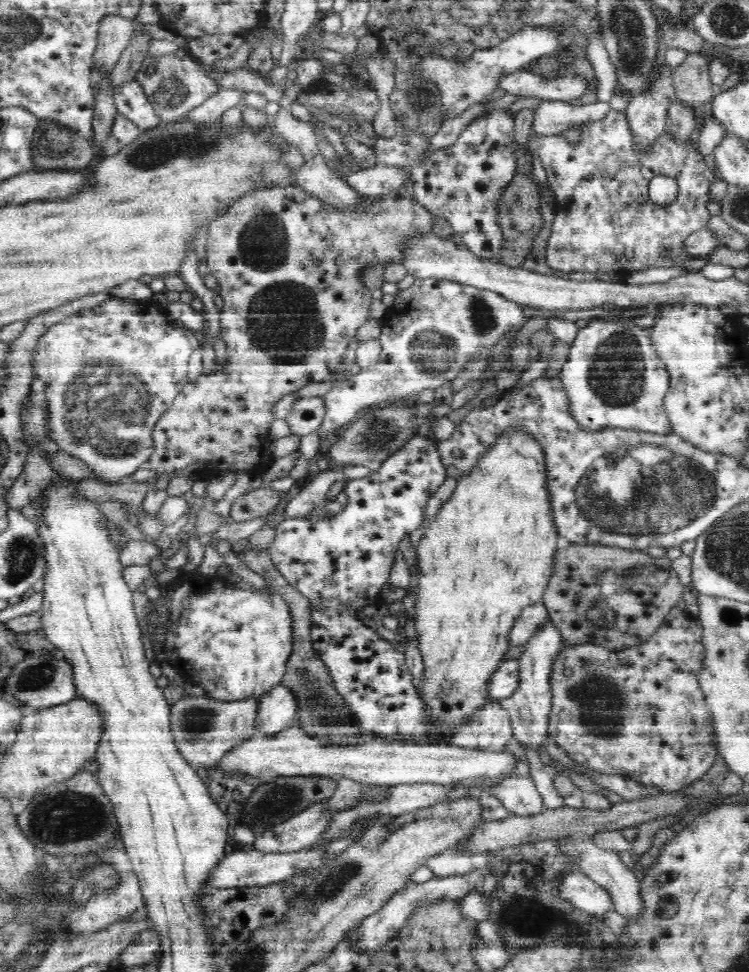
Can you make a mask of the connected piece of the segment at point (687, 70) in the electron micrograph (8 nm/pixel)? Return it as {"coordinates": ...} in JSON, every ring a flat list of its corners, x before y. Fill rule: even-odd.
{"coordinates":[[688,53,686,60,673,69,672,86,681,105,693,110,713,99,715,89,709,77,709,59,706,55]]}

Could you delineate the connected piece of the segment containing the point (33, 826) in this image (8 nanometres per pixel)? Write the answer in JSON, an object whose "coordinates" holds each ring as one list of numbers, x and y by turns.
{"coordinates":[[80,769,78,772,76,772,74,776,70,776,70,778,62,780,62,782,52,783,52,786,48,786,48,788,44,790,44,794,40,794,40,796,36,794,28,806,16,816,18,816,18,827,20,827,20,830,24,832,24,835,28,837,28,840,32,842,32,845,34,845,34,848,39,852,39,854,42,852,43,854,48,853,63,858,66,856,66,854,74,854,74,856,78,856,78,854,84,854,84,856,86,856,88,852,92,852,92,856,87,857,93,857,96,850,108,850,108,848,112,848,113,846,121,845,120,837,118,836,119,824,113,809,113,804,111,803,111,800,103,793,103,788,97,782,96,777,92,776,89,774,89,772,86,772,83,769]]}

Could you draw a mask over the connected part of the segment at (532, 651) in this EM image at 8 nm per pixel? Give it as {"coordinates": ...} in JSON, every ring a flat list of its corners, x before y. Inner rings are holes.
{"coordinates":[[549,620,544,622,536,634,524,644,522,654,518,659,520,663,520,682,516,692,499,703,508,711,513,728,513,737,519,743,534,748,541,757,545,757,546,738,548,733,548,722,550,722,550,710,552,710,552,687,550,687,550,676,552,664,558,658,558,652,563,648,558,627]]}

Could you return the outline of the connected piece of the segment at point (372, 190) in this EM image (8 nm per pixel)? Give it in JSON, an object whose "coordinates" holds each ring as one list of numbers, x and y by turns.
{"coordinates":[[377,163,366,169,352,170,347,173,345,181,362,197,382,197,388,194,395,195,397,189,403,186,408,178,407,168]]}

